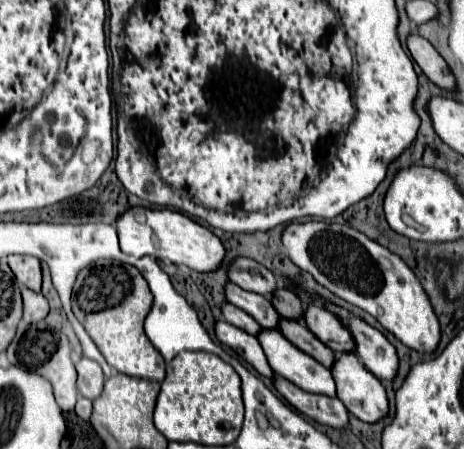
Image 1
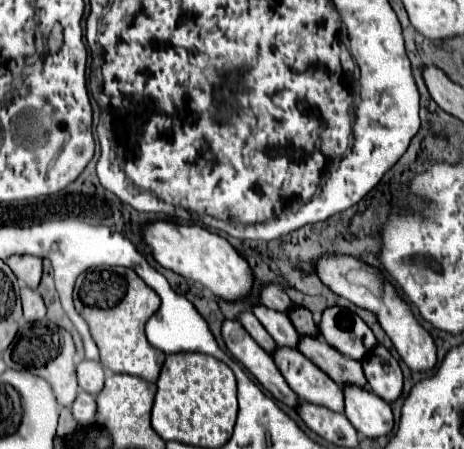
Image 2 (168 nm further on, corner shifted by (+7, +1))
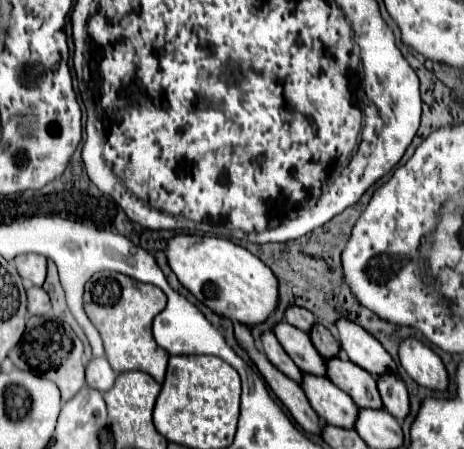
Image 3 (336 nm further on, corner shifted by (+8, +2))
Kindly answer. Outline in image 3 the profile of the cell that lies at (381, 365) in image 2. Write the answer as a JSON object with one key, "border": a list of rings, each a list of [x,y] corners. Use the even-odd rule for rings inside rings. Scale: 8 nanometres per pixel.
{"border":[[[394,375],[378,377],[378,391],[380,391],[380,395],[382,395],[384,409],[386,409],[392,417],[404,419],[404,417],[410,413],[408,391],[406,391],[406,385],[402,383],[400,377],[394,377]]]}

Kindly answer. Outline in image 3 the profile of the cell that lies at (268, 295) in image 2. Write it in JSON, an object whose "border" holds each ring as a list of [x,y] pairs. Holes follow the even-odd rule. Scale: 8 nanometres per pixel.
{"border":[[[290,307],[286,311],[286,321],[290,325],[294,325],[296,329],[304,331],[304,333],[310,333],[312,331],[312,325],[316,323],[314,315],[310,311],[306,311],[306,309],[300,309],[300,307]]]}

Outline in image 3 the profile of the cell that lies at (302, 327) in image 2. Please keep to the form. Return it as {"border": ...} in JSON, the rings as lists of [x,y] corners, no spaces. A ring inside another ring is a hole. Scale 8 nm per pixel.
{"border":[[[314,325],[310,339],[314,343],[314,347],[322,353],[324,359],[334,359],[340,353],[340,341],[324,327],[324,325]]]}

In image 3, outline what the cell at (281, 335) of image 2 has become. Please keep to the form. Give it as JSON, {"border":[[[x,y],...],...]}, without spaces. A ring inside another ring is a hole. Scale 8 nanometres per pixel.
{"border":[[[278,323],[274,327],[274,335],[278,337],[280,345],[292,357],[292,361],[300,367],[302,373],[326,377],[326,361],[320,357],[320,353],[312,345],[308,333],[302,333],[300,329],[288,323]]]}

